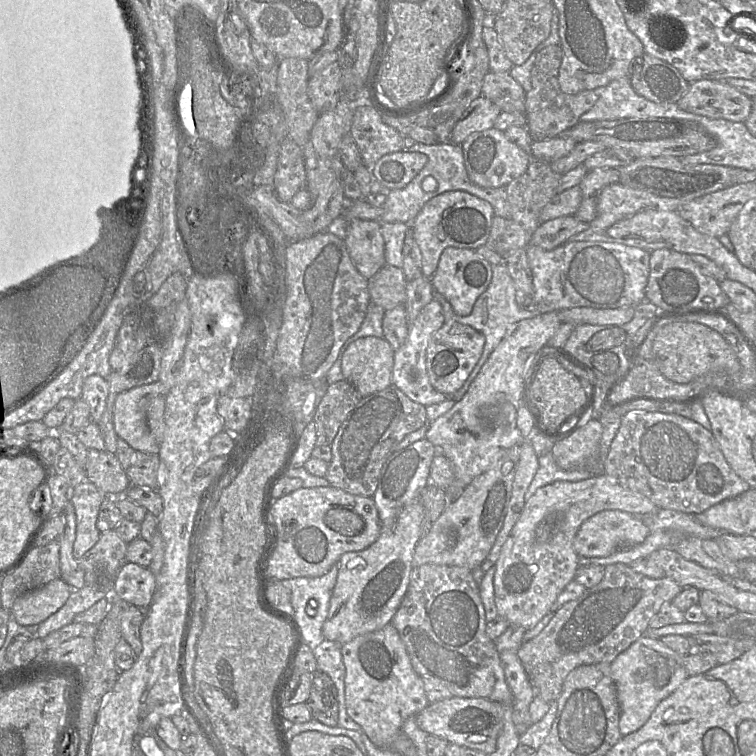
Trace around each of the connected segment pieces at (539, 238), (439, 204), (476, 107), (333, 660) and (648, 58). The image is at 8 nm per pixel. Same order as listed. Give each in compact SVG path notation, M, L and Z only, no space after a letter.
M575 215L558 217L540 223L531 237L530 244L544 250L552 250L588 227L589 223L580 221Z
M465 191L444 192L428 201L409 224L422 254L423 276L434 275L440 256L448 247L476 250L486 245L494 216L490 203Z
M483 95L476 98L455 125L451 142L461 145L472 133L493 128L500 108Z
M324 639L312 650L317 663L317 669L326 673L333 681L337 689L338 701L338 726L354 731L362 731L347 714L345 706L345 667L341 653L341 645Z
M646 53L635 60L629 81L638 95L655 103L677 103L689 85L673 65Z

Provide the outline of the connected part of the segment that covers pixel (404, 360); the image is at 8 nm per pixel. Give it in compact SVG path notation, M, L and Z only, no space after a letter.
M433 298L419 313L417 318L408 323L408 335L405 343L394 351L392 383L411 400L424 406L437 404L447 396L437 391L430 383L426 368L426 351L432 335L445 323L443 308L437 298Z

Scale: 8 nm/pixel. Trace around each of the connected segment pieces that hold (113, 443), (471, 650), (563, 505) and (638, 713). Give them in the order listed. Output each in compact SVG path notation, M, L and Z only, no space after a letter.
M182 272L172 274L160 289L139 307L129 313L118 331L114 348L110 354L111 373L106 378L109 394L106 408L97 423L104 440L106 450L116 454L118 436L113 425L114 403L118 394L134 387L151 384L159 380L161 360L170 344L171 332L178 304L185 298L187 275Z
M424 564L414 567L407 591L391 622L403 641L414 671L438 682L453 696L485 698L500 704L512 704L513 695L505 680L495 641L486 633L487 620L473 571L466 567Z
M605 473L576 482L553 482L539 488L525 502L523 511L502 546L495 564L493 583L499 617L506 619L510 624L522 626L528 631L550 612L559 594L569 582L574 580L579 568L579 556L573 548L577 531L584 521L605 510L620 510L635 516L648 516L663 509L657 508L644 495L622 487Z
M643 635L620 653L610 665L620 706L619 730L622 736L637 731L649 719L658 703L669 696L687 677L681 656L659 638Z

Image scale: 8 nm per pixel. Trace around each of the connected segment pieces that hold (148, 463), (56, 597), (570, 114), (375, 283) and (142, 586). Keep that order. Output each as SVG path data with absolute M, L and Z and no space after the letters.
M135 451L131 465L126 469L132 486L158 489L160 459L158 454Z
M61 578L19 596L10 611L19 625L39 625L57 612L67 601L71 587Z
M560 44L543 48L536 56L531 70L531 89L526 92L525 108L527 128L535 140L550 139L575 126L580 117L592 108L597 100L594 90L587 89L576 94L564 93L559 86L558 74L563 58Z
M385 265L368 279L370 302L381 306L384 310L405 305L406 283L402 268Z
M126 562L112 588L112 599L123 600L140 609L147 609L155 592L155 575L148 567Z

